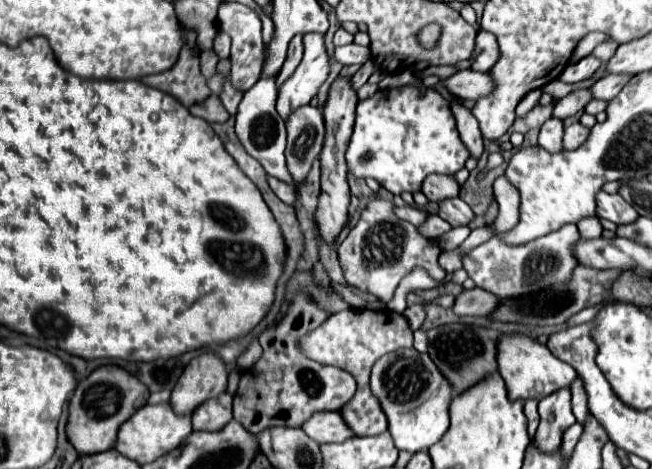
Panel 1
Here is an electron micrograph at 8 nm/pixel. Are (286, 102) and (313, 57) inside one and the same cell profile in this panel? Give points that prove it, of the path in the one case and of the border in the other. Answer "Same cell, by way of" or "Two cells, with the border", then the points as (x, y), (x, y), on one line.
Same cell, by way of (284, 100), (300, 70)

